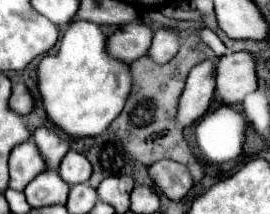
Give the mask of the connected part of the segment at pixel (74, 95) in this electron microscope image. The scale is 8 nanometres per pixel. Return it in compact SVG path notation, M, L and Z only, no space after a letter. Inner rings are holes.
M84 20L72 22L64 34L64 42L60 44L58 54L46 56L38 66L38 88L40 88L40 96L44 100L44 108L48 112L48 118L72 136L98 136L98 134L102 134L110 126L110 122L122 112L126 98L132 90L134 80L132 80L130 64L126 64L126 62L122 64L120 60L110 56L106 52L106 44L108 44L108 36L104 34L102 26L98 26L94 22L84 22Z

